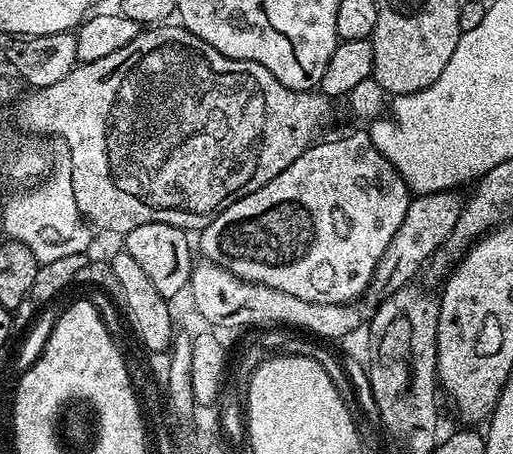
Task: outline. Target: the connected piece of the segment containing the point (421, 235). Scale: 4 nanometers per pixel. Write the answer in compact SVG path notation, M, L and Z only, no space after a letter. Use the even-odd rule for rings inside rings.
M456 191L446 193L422 193L413 196L408 202L406 219L402 227L390 241L390 247L382 255L378 267L374 271L372 281L368 285L367 296L375 299L383 298L393 289L400 289L403 285L413 282L416 272L448 244L448 236L454 231L458 223L460 212L464 210L464 201Z

